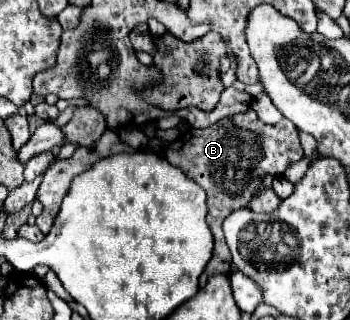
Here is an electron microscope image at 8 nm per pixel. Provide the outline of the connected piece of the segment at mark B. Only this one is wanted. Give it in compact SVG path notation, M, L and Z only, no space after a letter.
M254 109L238 113L210 125L208 129L188 129L166 147L166 159L184 169L208 195L208 225L214 235L214 255L200 275L200 287L208 283L212 275L230 275L232 257L222 235L222 221L236 209L248 209L250 201L264 189L264 177L278 177L290 163L302 159L302 147L298 129L290 121L282 119L276 125L266 125L258 119Z

